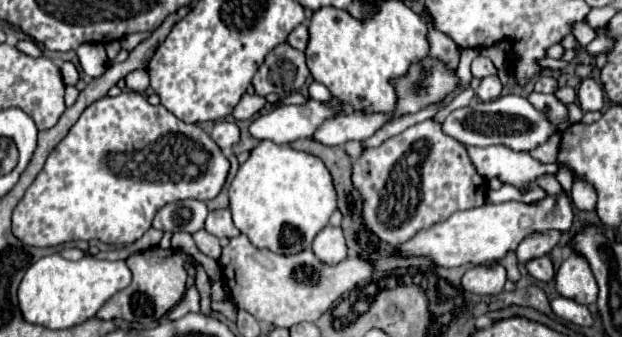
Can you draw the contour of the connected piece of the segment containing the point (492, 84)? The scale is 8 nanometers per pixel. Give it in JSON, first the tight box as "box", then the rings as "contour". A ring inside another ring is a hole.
{"box":[476,77,502,101],"contour":[[[484,77],[476,95],[482,99],[482,101],[492,101],[492,99],[498,99],[500,97],[500,91],[502,91],[502,83],[498,77]]]}

